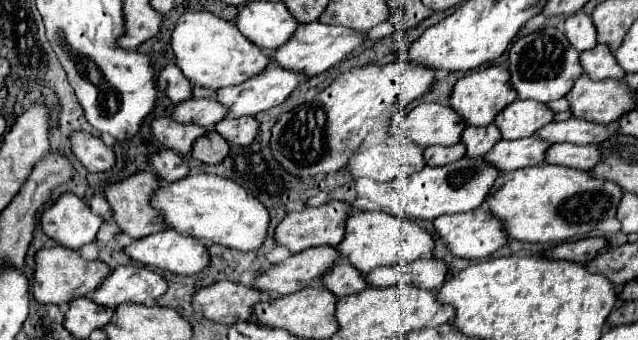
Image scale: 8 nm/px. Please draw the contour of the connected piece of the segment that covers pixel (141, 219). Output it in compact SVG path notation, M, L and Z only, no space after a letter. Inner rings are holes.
M146 170L146 172L138 172L134 176L130 176L128 180L122 180L118 184L110 184L106 186L106 198L108 198L108 204L112 206L112 212L114 212L114 220L116 224L122 228L122 232L130 234L132 238L144 238L144 236L150 236L150 234L156 234L156 232L162 232L168 228L168 224L162 220L162 216L158 216L156 208L150 204L150 196L162 186L162 180L152 172L152 170Z

